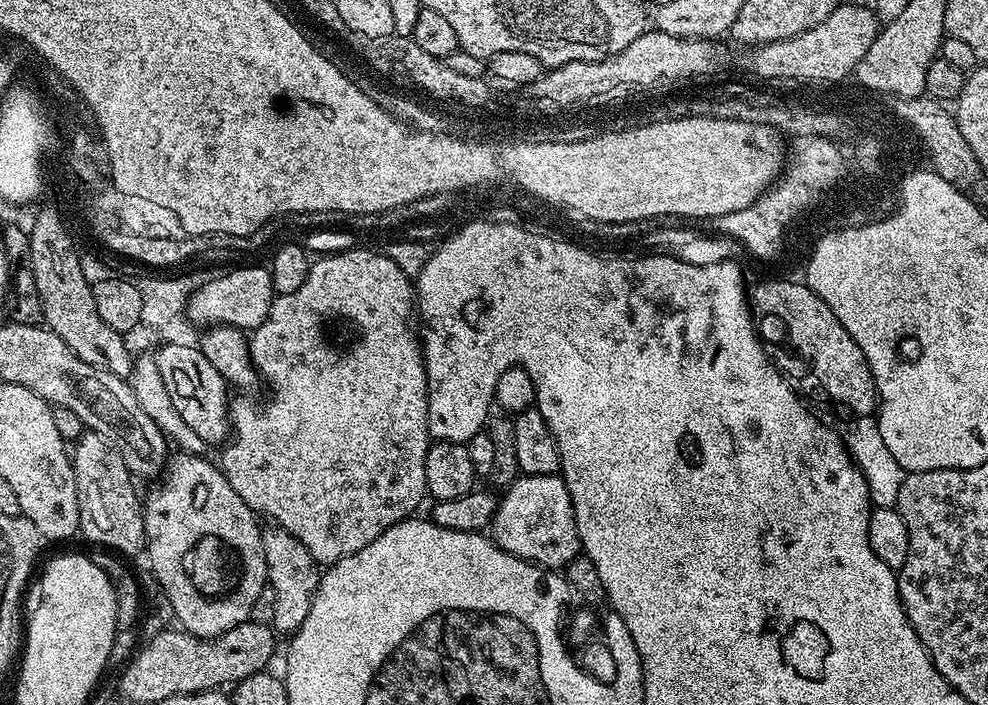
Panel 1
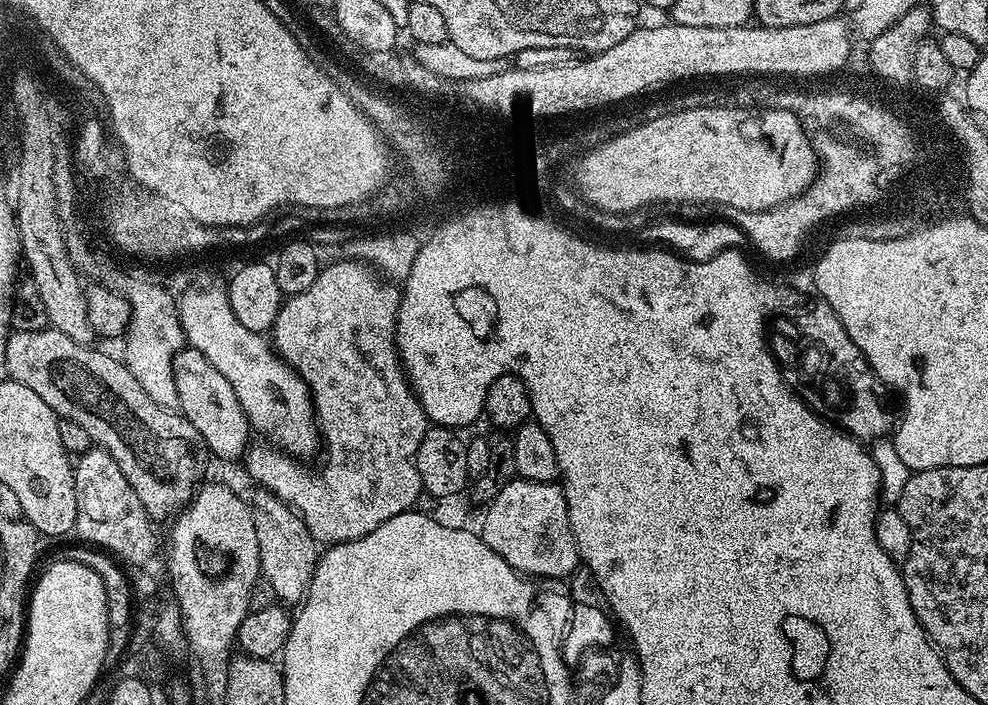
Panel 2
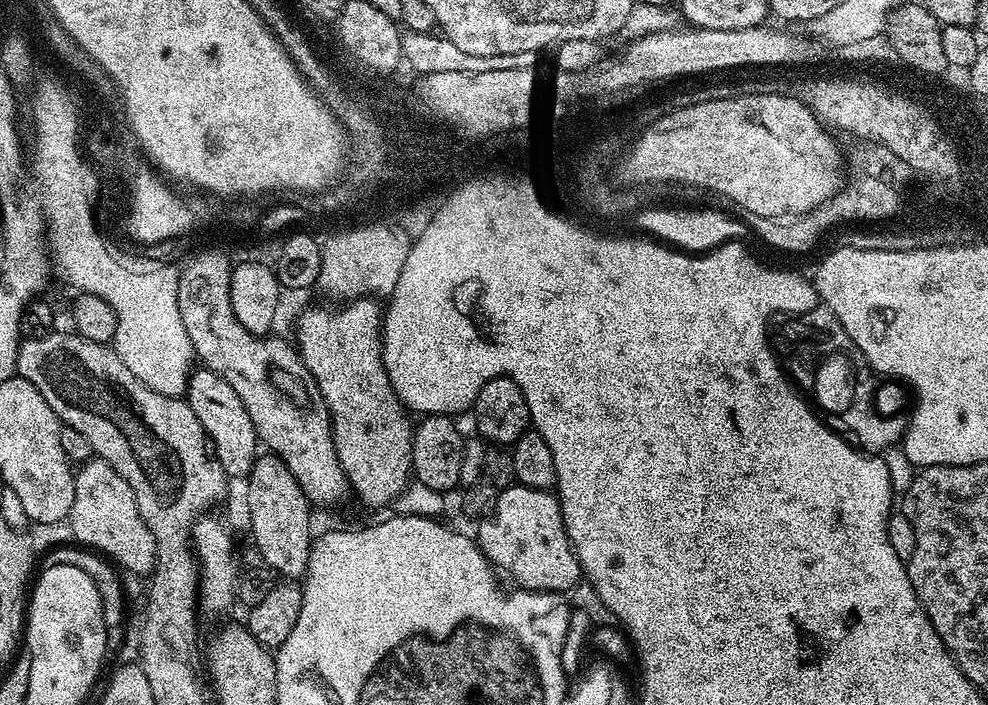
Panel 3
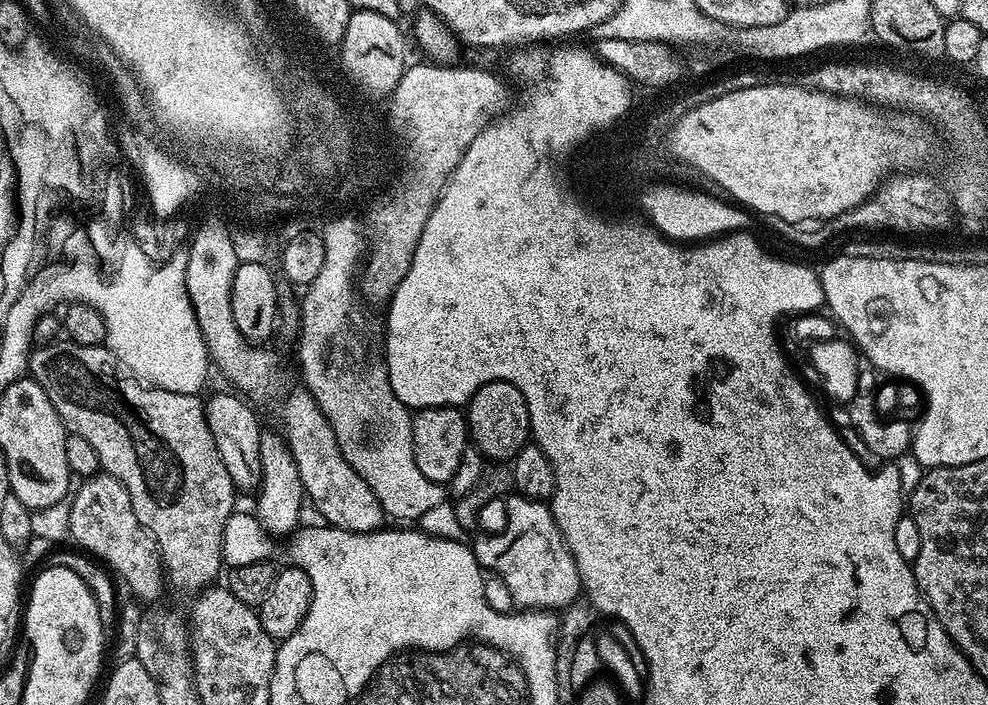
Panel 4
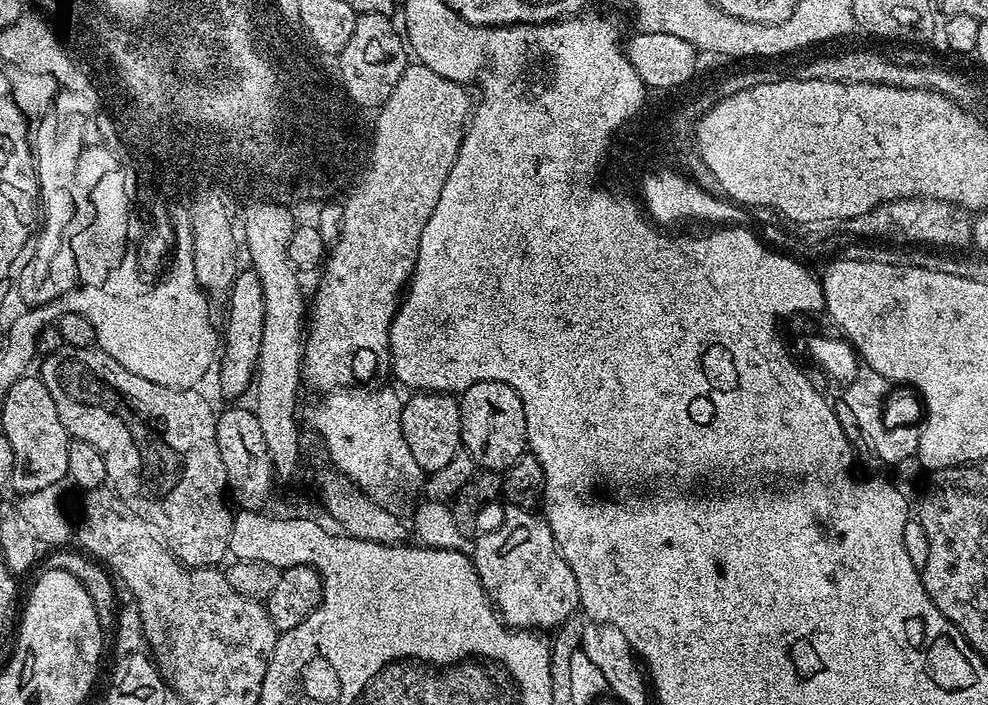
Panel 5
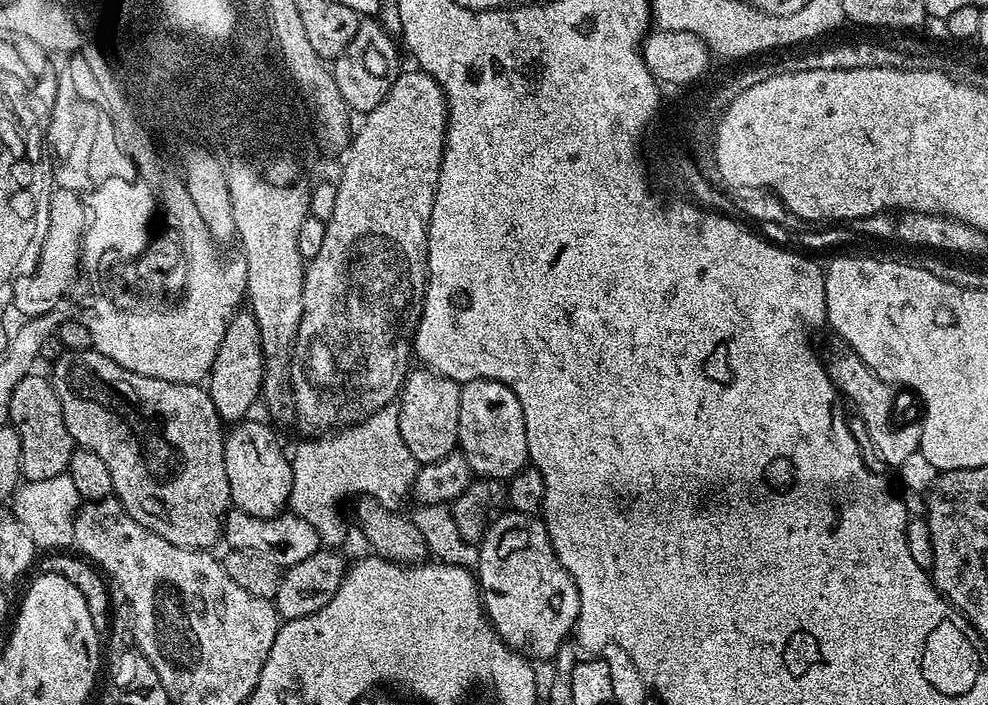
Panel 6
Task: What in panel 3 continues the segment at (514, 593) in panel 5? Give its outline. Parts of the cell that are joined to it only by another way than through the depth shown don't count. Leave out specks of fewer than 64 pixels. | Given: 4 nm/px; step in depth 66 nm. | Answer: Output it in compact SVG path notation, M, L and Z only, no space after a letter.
M512 483L509 488L503 488L491 505L490 513L479 521L480 529L474 532L474 539L484 551L484 557L493 569L501 573L509 572L517 580L521 589L530 592L567 593L575 584L581 583L582 573L576 552L564 529L564 519L560 509L560 497L555 491L543 492L537 488L527 488L524 484Z

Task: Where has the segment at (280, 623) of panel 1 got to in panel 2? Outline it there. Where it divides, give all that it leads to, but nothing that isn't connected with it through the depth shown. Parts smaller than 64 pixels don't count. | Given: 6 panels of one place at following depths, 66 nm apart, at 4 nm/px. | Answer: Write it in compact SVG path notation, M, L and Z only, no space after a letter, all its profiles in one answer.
M267 490L257 493L256 497L251 497L250 507L254 518L254 534L258 534L262 579L274 586L274 594L281 605L299 605L308 591L316 569L316 539L304 524L304 519L286 501L280 500L273 492Z

